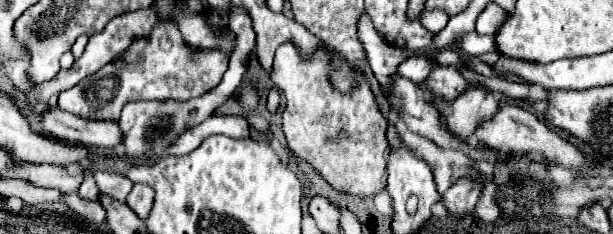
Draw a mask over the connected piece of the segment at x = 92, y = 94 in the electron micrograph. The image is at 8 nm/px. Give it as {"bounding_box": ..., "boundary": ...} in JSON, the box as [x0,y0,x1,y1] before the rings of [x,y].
{"bounding_box":[59,21,227,121],"boundary":[[[163,21],[159,27],[153,29],[153,33],[145,39],[139,39],[135,41],[129,51],[117,59],[117,61],[123,61],[123,71],[121,75],[119,69],[109,63],[105,65],[101,71],[97,71],[95,75],[89,77],[89,81],[83,81],[67,91],[63,91],[59,95],[59,109],[63,111],[69,111],[73,115],[79,115],[79,117],[93,117],[93,121],[107,121],[107,119],[119,119],[121,115],[121,109],[125,107],[125,103],[129,101],[137,101],[137,99],[179,99],[179,101],[187,101],[187,99],[193,99],[193,97],[199,97],[201,93],[213,89],[213,85],[217,85],[223,77],[223,73],[227,71],[227,53],[221,53],[221,51],[207,51],[207,53],[197,53],[193,55],[187,47],[185,47],[185,41],[181,39],[181,33],[177,31],[175,25],[171,25],[169,21]]]}

